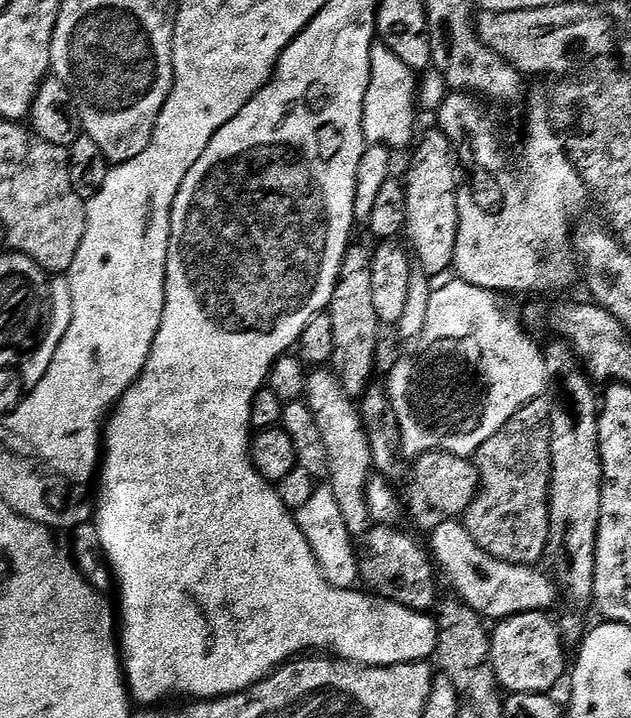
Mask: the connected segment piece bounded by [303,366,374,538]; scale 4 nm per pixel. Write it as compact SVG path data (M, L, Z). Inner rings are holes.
M320 366L309 371L304 387L303 399L318 422L318 431L322 433L322 443L326 446L328 475L334 499L342 509L342 518L346 521L346 530L353 538L363 538L373 527L370 518L370 506L366 504L366 486L374 474L370 438L364 429L357 401L342 390L336 375L327 367ZM332 480L332 481L331 481Z

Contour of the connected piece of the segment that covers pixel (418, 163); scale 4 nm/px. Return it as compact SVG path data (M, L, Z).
M432 126L432 129L429 130L428 133L425 134L424 137L415 145L416 153L412 156L412 165L408 168L408 176L406 175L406 183L404 185L404 189L406 190L406 222L404 223L404 231L403 235L405 237L408 236L408 240L406 239L407 247L410 249L411 255L414 257L415 263L418 265L419 271L425 272L429 278L437 278L436 276L440 276L444 271L451 269L454 265L454 246L458 242L458 198L456 197L456 193L458 191L458 183L456 184L456 164L458 168L458 156L454 151L452 143L448 141L446 138L446 134L440 131L439 127Z

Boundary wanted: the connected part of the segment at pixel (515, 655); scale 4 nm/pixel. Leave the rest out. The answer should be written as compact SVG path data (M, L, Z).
M547 611L514 614L513 616L507 616L505 620L499 621L491 629L492 665L494 666L494 674L498 678L500 687L505 693L539 692L541 694L548 694L553 691L551 688L563 676L565 679L564 651L566 651L566 645L564 643L564 637L561 633L559 623L555 619L552 621L548 615L549 613Z

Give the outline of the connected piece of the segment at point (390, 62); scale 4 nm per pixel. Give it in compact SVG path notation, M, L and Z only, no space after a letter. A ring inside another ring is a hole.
M373 44L371 50L371 78L364 113L362 114L362 130L368 144L382 144L389 150L411 145L412 127L416 124L418 113L418 80L412 69L398 58L385 44Z

